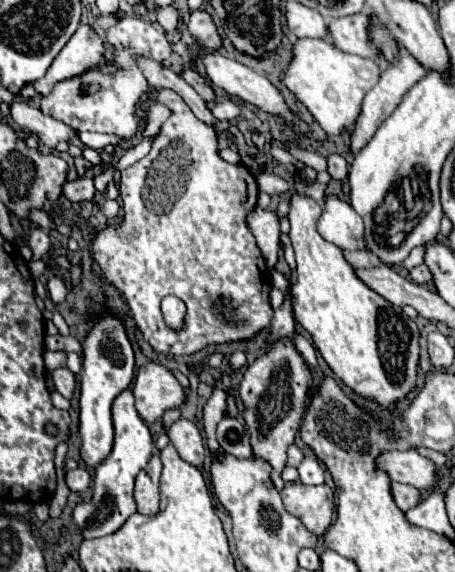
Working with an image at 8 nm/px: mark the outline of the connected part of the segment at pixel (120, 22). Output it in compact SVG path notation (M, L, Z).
M123 17L117 19L107 29L107 43L113 47L109 61L101 61L79 77L59 81L53 91L41 99L41 111L51 115L77 131L95 131L95 133L113 133L123 139L131 139L139 133L141 117L137 115L139 99L151 91L145 75L137 69L135 57L147 57L159 63L171 55L171 47L163 29L155 27L141 17Z

